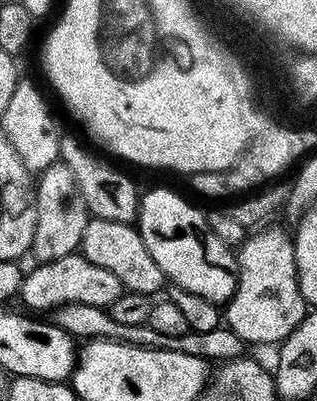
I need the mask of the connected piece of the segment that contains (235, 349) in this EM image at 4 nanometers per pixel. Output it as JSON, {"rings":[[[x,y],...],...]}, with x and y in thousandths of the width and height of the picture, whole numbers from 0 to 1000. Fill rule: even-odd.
{"rings":[[[211,756],[199,766],[177,768],[158,781],[158,805],[205,823],[249,848],[331,843],[369,853],[394,853],[454,868],[524,870],[530,875],[577,878],[603,888],[637,893],[650,903],[700,903],[763,890],[773,875],[767,848],[748,843],[726,818],[694,813],[672,823],[640,828],[590,825],[577,835],[539,840],[502,833],[461,810],[404,813],[382,803],[360,803],[350,783],[328,768],[271,763],[268,756]]]}

